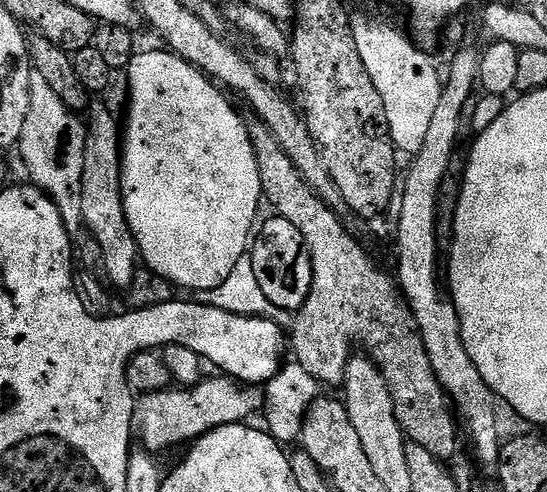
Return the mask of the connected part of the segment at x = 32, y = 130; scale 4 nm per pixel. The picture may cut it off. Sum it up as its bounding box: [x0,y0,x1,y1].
[18,78,86,234]

